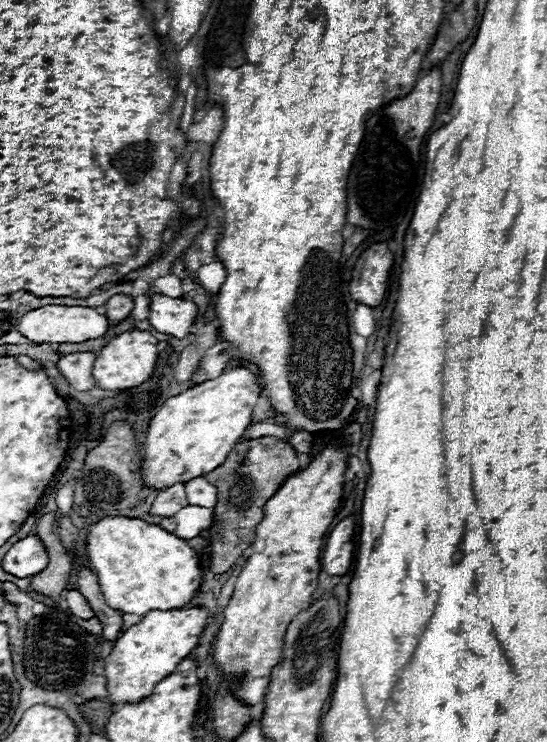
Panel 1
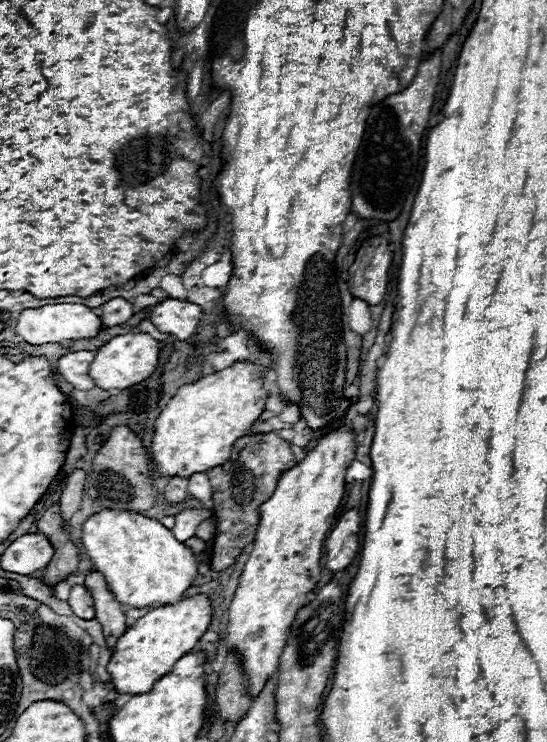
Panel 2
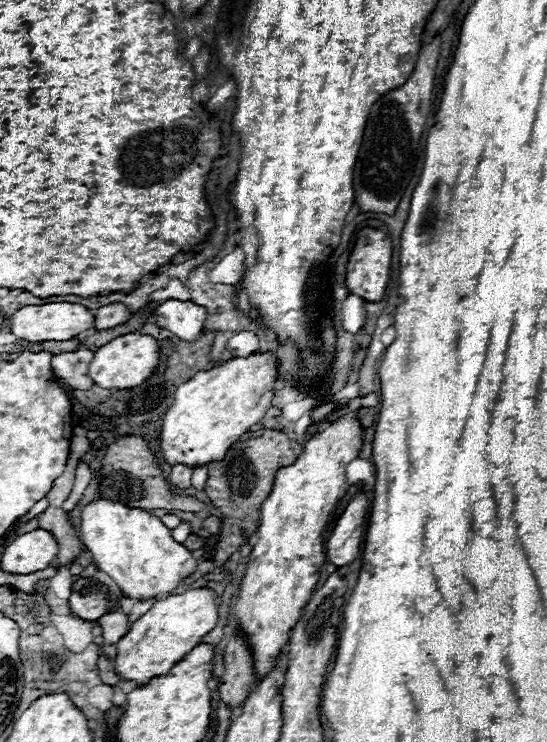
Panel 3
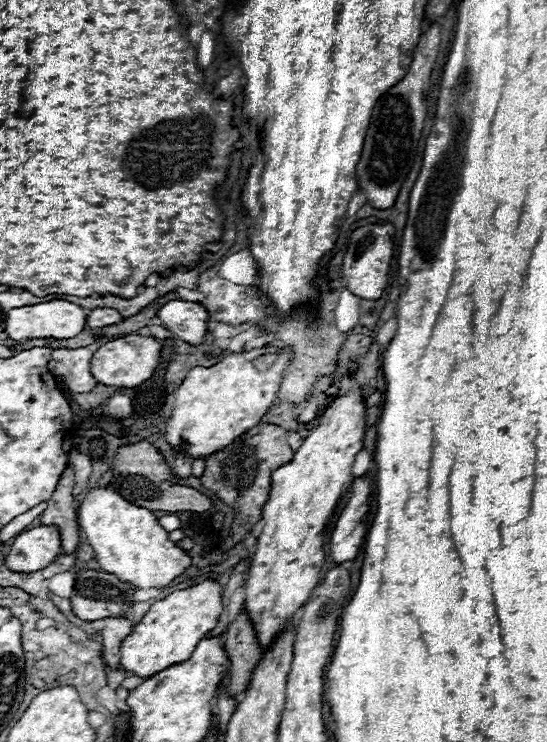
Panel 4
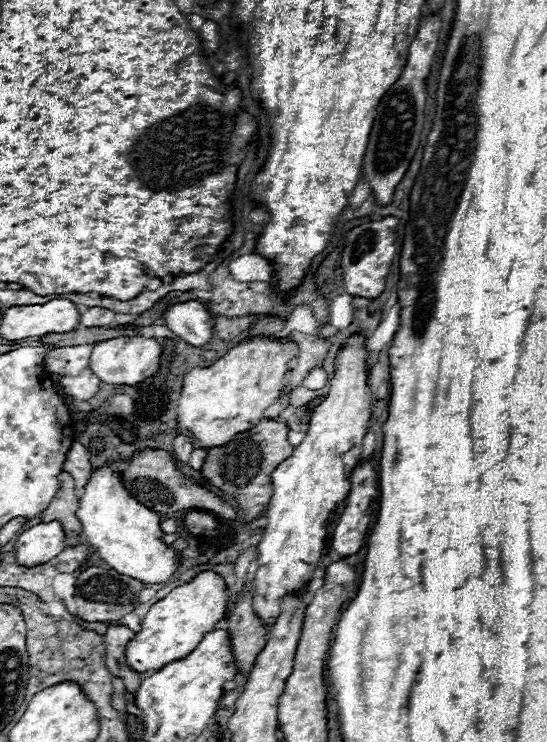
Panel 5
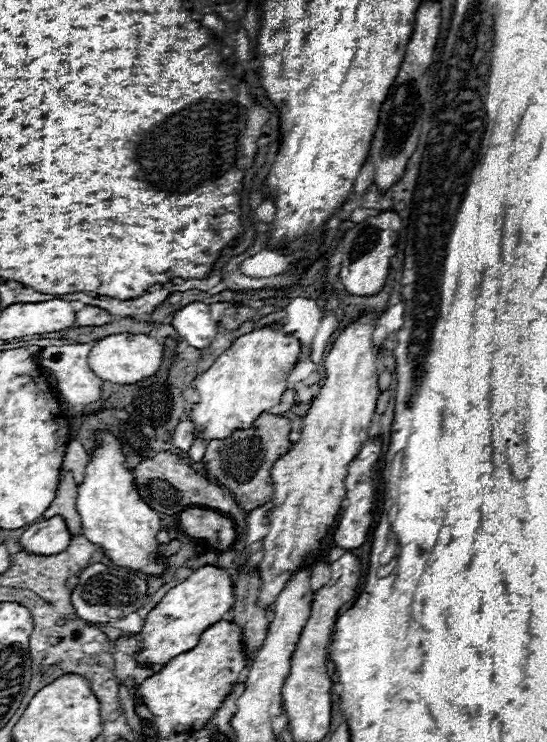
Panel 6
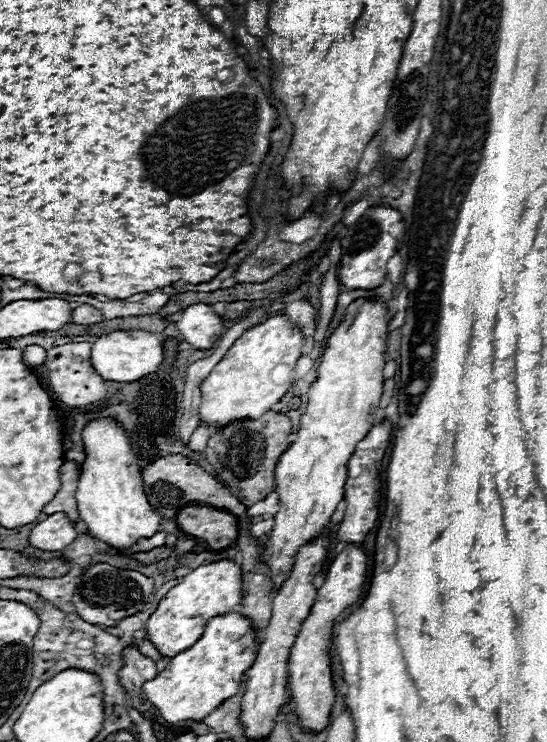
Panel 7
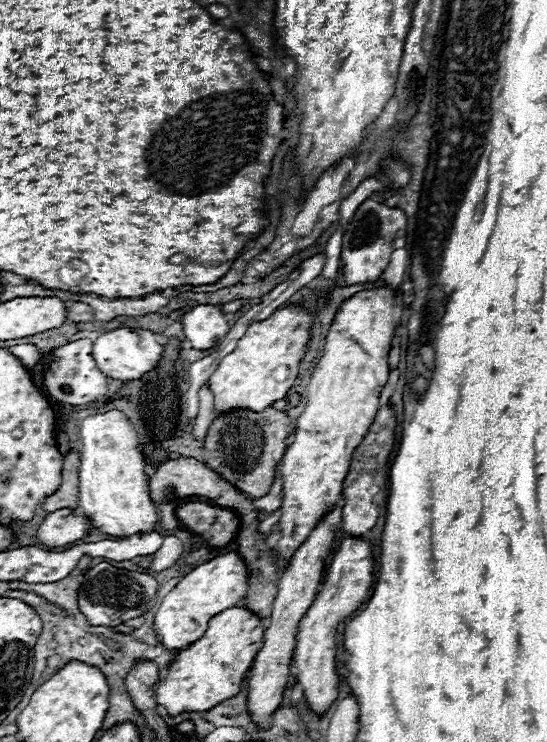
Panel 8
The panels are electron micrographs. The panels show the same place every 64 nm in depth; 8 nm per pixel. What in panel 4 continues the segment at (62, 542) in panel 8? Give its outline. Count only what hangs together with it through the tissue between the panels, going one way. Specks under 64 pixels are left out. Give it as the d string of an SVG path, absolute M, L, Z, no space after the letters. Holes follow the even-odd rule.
M36 526L14 538L6 554L6 568L12 572L36 572L54 562L58 554L60 534L56 526Z

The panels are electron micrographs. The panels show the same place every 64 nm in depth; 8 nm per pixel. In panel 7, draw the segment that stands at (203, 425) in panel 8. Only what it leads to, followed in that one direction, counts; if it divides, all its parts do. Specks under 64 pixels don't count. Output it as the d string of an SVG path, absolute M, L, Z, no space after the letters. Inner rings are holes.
M198 426L198 428L194 430L194 434L192 434L192 438L190 438L188 448L190 448L192 452L202 452L202 450L206 448L206 442L208 442L210 436L212 436L212 430L210 430L210 428Z

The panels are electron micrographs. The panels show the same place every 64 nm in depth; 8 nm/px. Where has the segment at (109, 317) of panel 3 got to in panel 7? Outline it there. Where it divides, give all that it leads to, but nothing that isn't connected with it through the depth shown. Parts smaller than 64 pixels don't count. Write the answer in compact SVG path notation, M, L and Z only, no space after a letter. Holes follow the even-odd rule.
M82 304L82 306L78 306L78 308L72 310L72 322L74 324L86 324L88 326L88 324L98 324L102 320L104 320L102 312L96 310L90 304Z

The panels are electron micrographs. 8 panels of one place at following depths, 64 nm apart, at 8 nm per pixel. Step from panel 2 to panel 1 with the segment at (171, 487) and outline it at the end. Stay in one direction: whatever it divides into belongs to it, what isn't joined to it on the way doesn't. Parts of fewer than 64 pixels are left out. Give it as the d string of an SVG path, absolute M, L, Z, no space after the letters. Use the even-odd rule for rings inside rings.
M174 484L172 488L168 488L156 496L156 500L152 502L152 508L150 508L150 516L160 516L160 518L174 516L186 504L188 504L188 500L186 500L186 492L184 492L184 484Z

